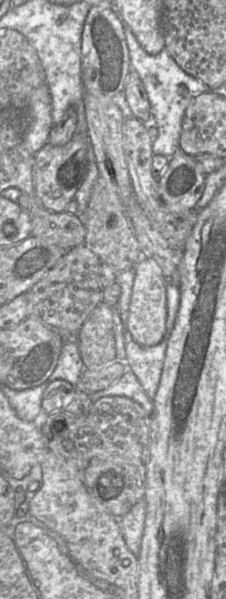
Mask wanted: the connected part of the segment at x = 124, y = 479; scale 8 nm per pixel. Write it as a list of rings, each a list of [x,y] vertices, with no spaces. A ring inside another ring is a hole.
[[[108,396],[93,401],[86,415],[59,410],[44,415],[39,424],[49,448],[75,467],[101,508],[122,518],[145,497],[151,415],[140,404],[127,397]]]

